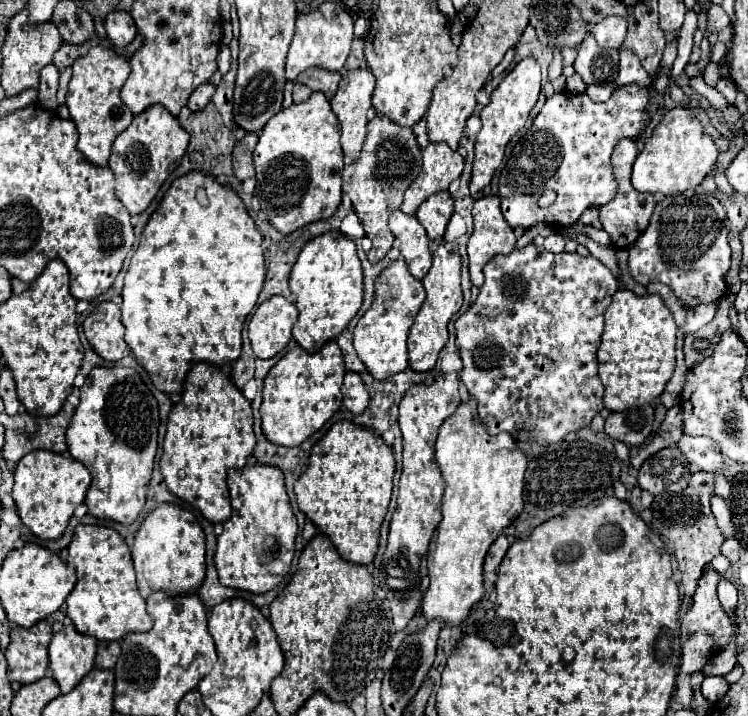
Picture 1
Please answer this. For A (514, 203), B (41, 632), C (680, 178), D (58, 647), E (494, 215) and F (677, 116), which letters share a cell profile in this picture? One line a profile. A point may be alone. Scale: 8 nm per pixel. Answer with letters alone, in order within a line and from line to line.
A
B
C F
D
E

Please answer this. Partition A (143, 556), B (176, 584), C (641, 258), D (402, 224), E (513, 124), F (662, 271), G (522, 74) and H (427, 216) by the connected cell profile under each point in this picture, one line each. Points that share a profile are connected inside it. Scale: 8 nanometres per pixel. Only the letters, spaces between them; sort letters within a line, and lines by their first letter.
A B
C F
D
E G
H

